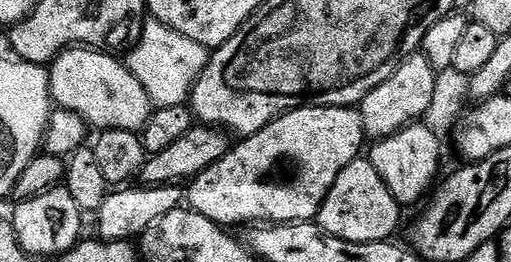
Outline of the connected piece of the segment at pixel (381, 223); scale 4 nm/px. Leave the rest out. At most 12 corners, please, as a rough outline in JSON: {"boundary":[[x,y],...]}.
{"boundary":[[352,160],[315,222],[347,242],[389,240],[402,205]]}

